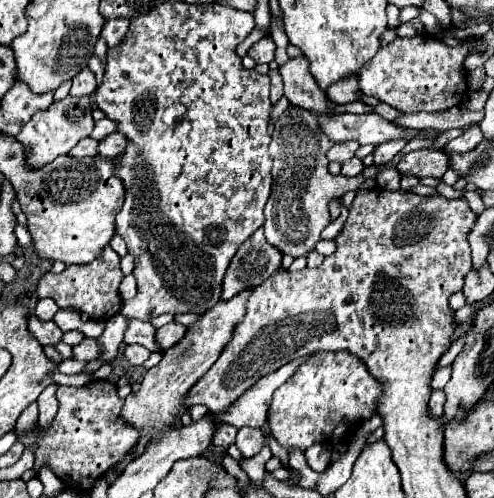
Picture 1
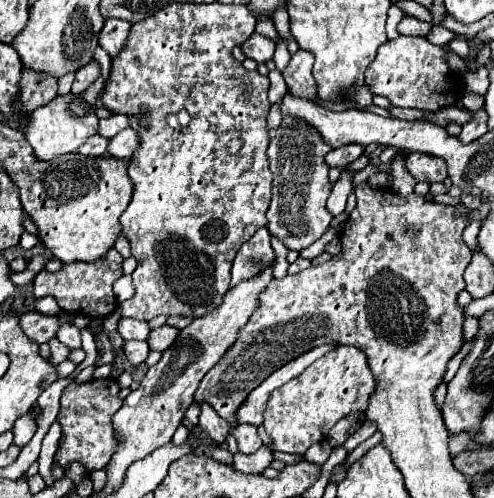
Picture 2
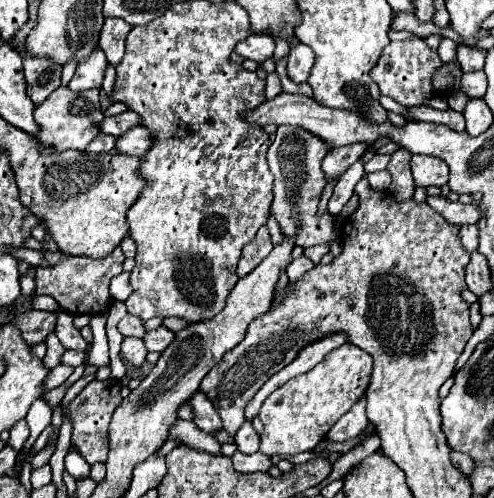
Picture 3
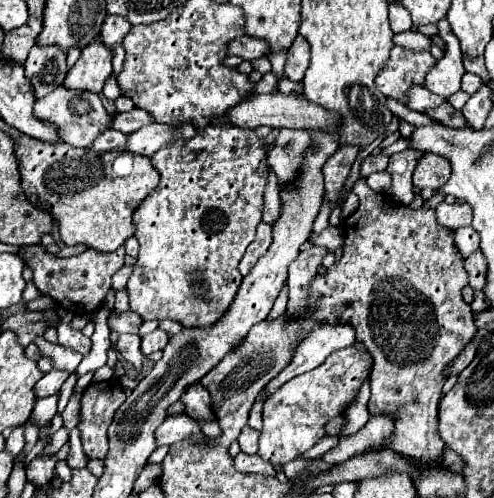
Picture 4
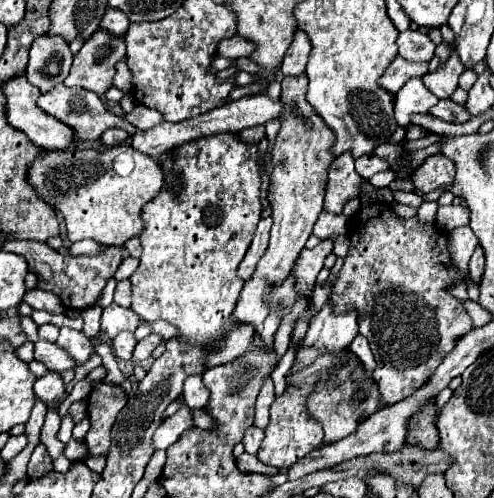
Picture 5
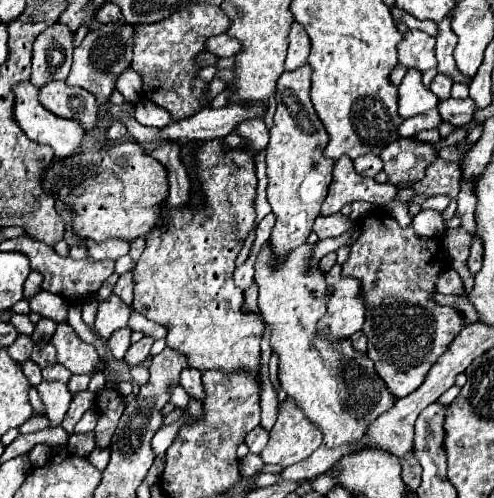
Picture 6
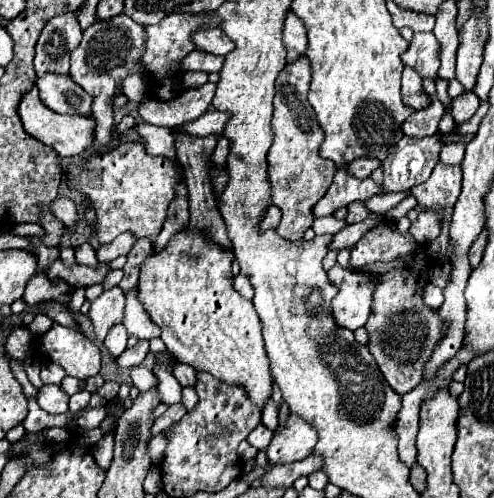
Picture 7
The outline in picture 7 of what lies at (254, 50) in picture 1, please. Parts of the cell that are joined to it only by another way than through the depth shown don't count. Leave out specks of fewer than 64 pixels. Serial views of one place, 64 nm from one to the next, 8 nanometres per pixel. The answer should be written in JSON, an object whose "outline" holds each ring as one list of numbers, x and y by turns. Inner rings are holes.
{"outline":[[202,28,192,34,192,40,198,50,218,54,218,56,226,56,228,52,234,50,232,40,228,40,228,36,220,28]]}

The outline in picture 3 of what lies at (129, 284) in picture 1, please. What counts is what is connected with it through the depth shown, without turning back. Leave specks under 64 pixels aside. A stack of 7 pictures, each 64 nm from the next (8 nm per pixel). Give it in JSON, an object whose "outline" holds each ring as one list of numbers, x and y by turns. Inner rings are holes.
{"outline":[[122,272,116,278,112,278,112,298,114,300,126,300,130,296,130,286,128,286,130,272]]}

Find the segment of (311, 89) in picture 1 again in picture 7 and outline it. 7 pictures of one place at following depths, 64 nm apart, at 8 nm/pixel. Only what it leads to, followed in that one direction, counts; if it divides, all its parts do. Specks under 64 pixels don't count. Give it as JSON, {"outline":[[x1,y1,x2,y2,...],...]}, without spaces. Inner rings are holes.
{"outline":[[288,10,286,22,284,22,284,46,288,52,288,62,292,62,300,54,304,54,306,44,308,44,308,40,306,40,304,22,292,10]]}

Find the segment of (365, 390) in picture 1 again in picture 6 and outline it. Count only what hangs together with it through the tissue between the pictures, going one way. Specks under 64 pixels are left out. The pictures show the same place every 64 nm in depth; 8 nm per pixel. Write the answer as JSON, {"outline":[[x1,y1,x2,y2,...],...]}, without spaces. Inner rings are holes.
{"outline":[[286,398,280,404,278,420,270,430,270,440,260,452,266,464,278,464,282,468,304,460,322,444,322,432,314,426,296,404]]}

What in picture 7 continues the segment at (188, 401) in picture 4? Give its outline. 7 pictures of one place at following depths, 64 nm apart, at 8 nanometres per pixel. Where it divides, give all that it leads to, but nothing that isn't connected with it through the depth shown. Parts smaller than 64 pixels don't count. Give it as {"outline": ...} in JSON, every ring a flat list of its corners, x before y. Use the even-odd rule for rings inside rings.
{"outline":[[182,362,174,364,174,376,182,386,194,386,194,382,196,382,196,370]]}

